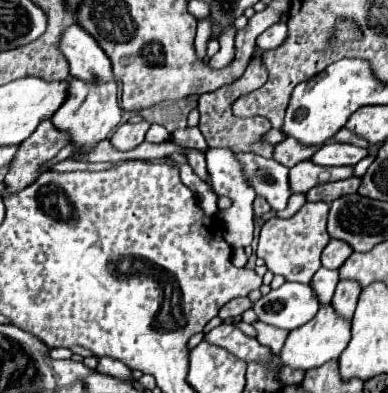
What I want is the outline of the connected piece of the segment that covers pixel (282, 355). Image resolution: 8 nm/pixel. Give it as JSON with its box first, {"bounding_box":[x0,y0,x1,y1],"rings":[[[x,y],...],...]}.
{"bounding_box":[279,307,351,371],"rings":[[[323,307],[309,323],[301,325],[299,329],[293,329],[287,335],[287,341],[285,341],[283,349],[279,351],[279,359],[283,361],[283,365],[287,365],[291,369],[301,369],[301,371],[315,369],[315,367],[325,365],[327,361],[339,359],[339,355],[347,347],[349,339],[351,339],[349,321],[335,315],[335,311],[331,307]]]}

